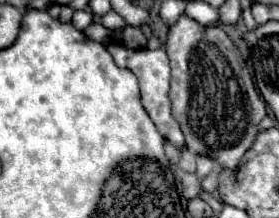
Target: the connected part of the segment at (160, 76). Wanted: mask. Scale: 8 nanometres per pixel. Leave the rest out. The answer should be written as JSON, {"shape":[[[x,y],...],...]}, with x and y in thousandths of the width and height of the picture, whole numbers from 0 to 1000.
{"shape":[[[391,197],[384,225],[391,225],[391,243],[405,252],[405,271],[412,271],[412,289],[427,307],[462,317],[498,362],[513,491],[534,518],[534,537],[548,546],[548,564],[570,592],[570,610],[584,619],[584,638],[613,647],[634,683],[656,683],[663,647],[656,647],[649,583],[627,555],[627,537],[613,528],[613,454],[606,454],[606,271],[599,271],[599,243],[584,225],[563,225],[563,234],[541,234],[541,225],[455,225],[434,197]]]}

